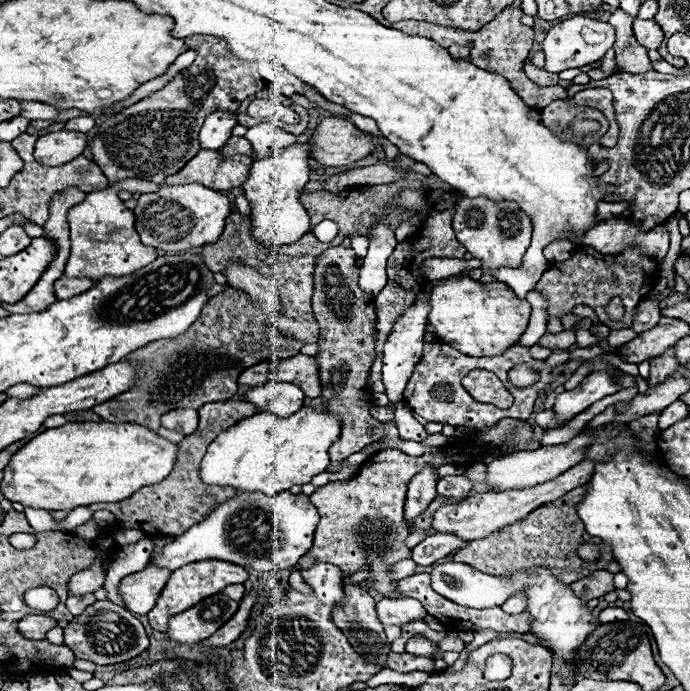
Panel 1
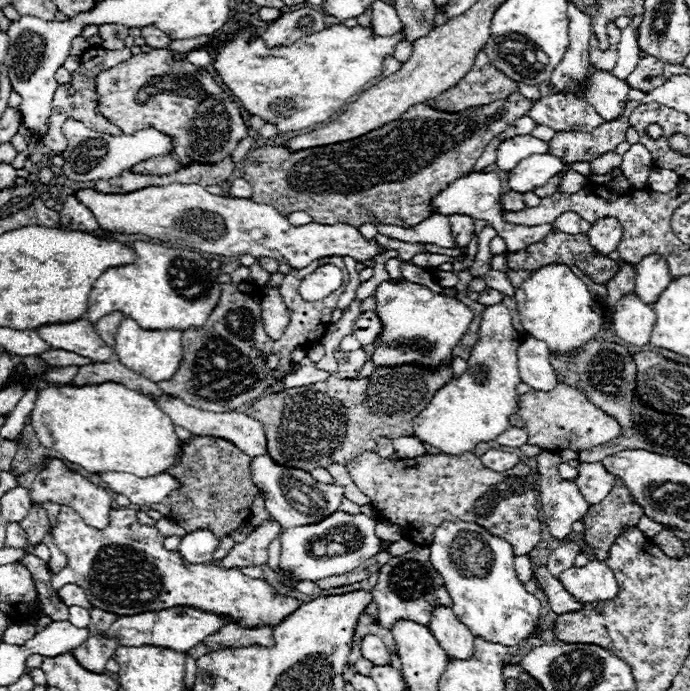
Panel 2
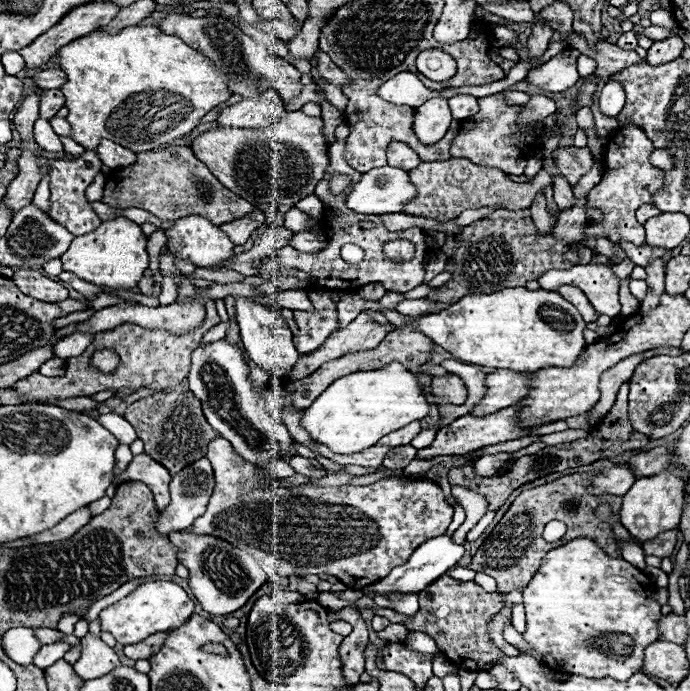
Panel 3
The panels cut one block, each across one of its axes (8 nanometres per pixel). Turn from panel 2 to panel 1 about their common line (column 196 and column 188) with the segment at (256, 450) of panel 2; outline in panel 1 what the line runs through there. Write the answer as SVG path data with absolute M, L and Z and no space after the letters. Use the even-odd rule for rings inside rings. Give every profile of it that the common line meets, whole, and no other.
M192 408L172 410L172 412L162 416L162 426L188 436L198 428L198 412L192 410Z

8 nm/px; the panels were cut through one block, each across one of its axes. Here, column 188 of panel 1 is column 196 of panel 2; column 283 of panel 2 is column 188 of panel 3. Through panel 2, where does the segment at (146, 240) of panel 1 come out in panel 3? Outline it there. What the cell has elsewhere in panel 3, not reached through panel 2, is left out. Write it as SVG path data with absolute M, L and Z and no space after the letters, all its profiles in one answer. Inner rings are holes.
M182 216L172 228L164 230L164 234L168 238L168 250L196 266L210 268L234 256L234 244L204 216Z

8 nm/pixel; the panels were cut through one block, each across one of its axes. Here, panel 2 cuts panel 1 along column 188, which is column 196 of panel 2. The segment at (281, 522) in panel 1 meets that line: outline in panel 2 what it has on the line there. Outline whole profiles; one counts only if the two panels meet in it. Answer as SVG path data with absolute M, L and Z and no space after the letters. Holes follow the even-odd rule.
M198 528L194 532L188 532L180 538L180 554L184 554L184 560L192 564L208 564L214 560L214 550L220 546L220 538L214 536L208 528Z

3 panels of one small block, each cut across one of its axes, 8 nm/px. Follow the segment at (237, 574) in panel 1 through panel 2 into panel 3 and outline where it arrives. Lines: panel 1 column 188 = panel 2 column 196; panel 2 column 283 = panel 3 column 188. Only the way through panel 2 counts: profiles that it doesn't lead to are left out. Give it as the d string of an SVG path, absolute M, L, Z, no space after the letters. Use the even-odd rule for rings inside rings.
M156 580L142 584L114 606L102 610L100 622L102 630L108 630L116 638L116 642L126 646L126 644L138 644L140 640L146 640L150 634L178 628L186 624L192 614L194 614L194 602L188 598L182 586L178 586L176 582Z

